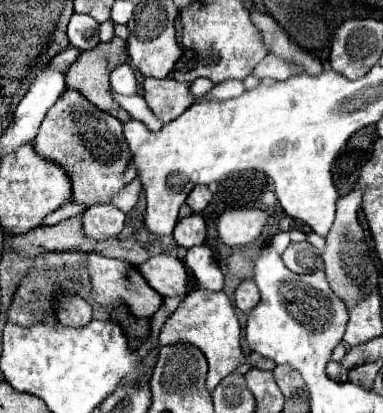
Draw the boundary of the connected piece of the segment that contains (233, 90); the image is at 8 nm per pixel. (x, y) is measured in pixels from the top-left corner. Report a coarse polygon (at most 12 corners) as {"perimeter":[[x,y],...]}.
{"perimeter":[[229,80],[205,94],[209,100],[229,100],[245,92],[243,82]]}

